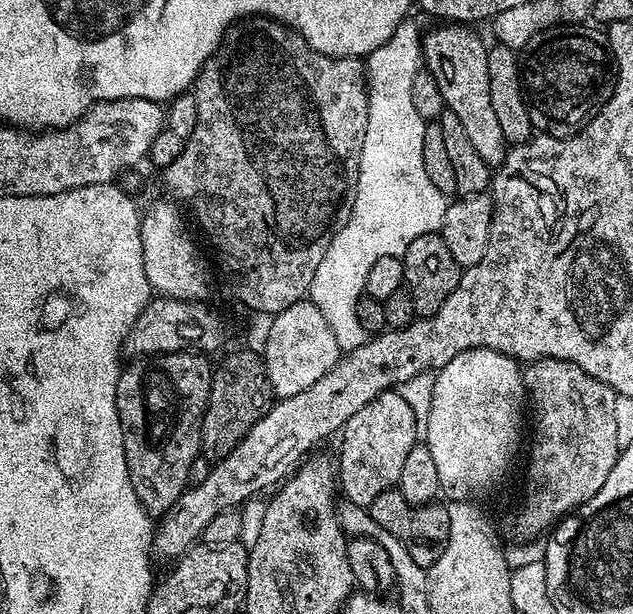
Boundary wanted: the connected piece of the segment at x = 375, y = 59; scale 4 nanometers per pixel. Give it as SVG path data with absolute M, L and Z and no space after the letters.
M405 19L394 31L394 35L390 35L390 39L386 43L382 43L382 47L378 47L373 53L368 54L366 58L368 130L366 131L366 139L362 143L362 151L360 152L360 170L358 171L358 183L356 184L356 198L352 208L352 217L334 235L334 239L322 259L322 263L318 263L318 271L314 271L314 279L308 288L308 297L316 304L318 311L322 311L322 316L326 318L326 323L330 323L330 331L334 331L334 339L338 339L338 347L341 351L357 349L366 340L362 323L358 323L358 315L354 315L354 307L358 303L358 299L365 296L366 275L370 272L370 267L374 267L374 262L383 257L403 258L406 247L410 247L410 243L414 243L414 239L418 239L418 235L439 233L442 227L442 219L446 215L450 204L449 198L444 197L442 191L438 191L438 187L434 187L434 183L430 183L430 178L426 175L426 166L422 164L422 139L424 138L426 118L418 115L418 111L414 107L414 99L410 99L410 87L414 84L414 75L421 72L422 69L422 28L420 29L418 22L412 20Z

